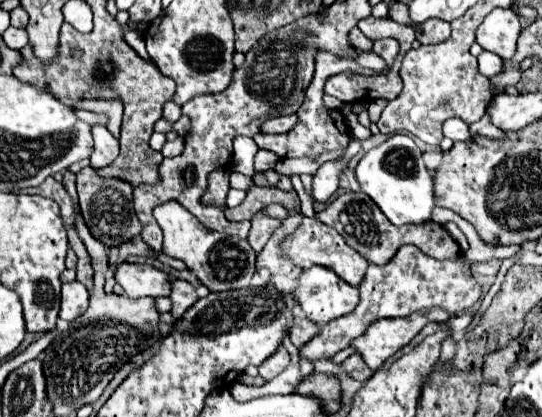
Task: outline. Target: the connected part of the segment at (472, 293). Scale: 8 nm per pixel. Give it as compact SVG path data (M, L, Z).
M403 245L397 255L387 265L369 265L367 275L363 277L361 289L361 301L355 307L351 315L343 315L339 319L333 319L331 323L325 323L307 345L299 349L301 357L307 357L311 361L325 359L335 355L337 351L349 347L351 339L363 335L367 325L381 317L407 317L415 311L441 307L453 315L457 315L463 309L469 309L473 303L479 301L481 289L471 277L471 269L465 257L459 259L447 259L437 261L433 257L427 257L421 249L415 245Z

